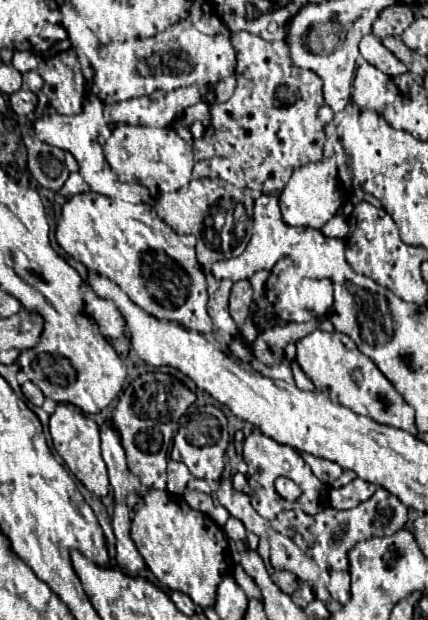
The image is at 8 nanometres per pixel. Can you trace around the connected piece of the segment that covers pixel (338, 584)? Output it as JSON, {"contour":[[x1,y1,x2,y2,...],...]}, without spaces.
{"contour":[[333,573,331,575,333,577,333,581,331,581,331,593,333,593,333,597,337,599,337,601,345,601,347,599,347,595,349,595,349,591,347,591,347,577,343,575,343,573]]}

